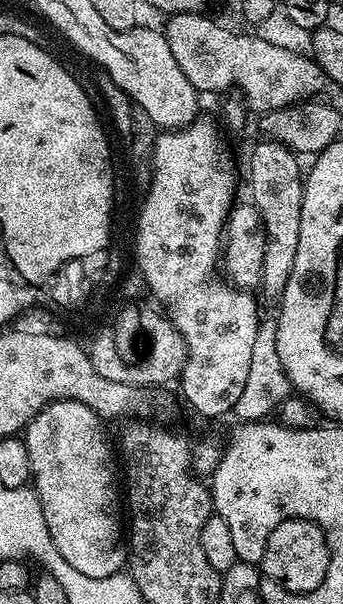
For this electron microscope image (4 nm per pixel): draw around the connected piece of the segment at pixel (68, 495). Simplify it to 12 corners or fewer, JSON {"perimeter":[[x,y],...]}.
{"perimeter":[[55,401],[27,424],[31,481],[65,563],[124,572],[104,422]]}

